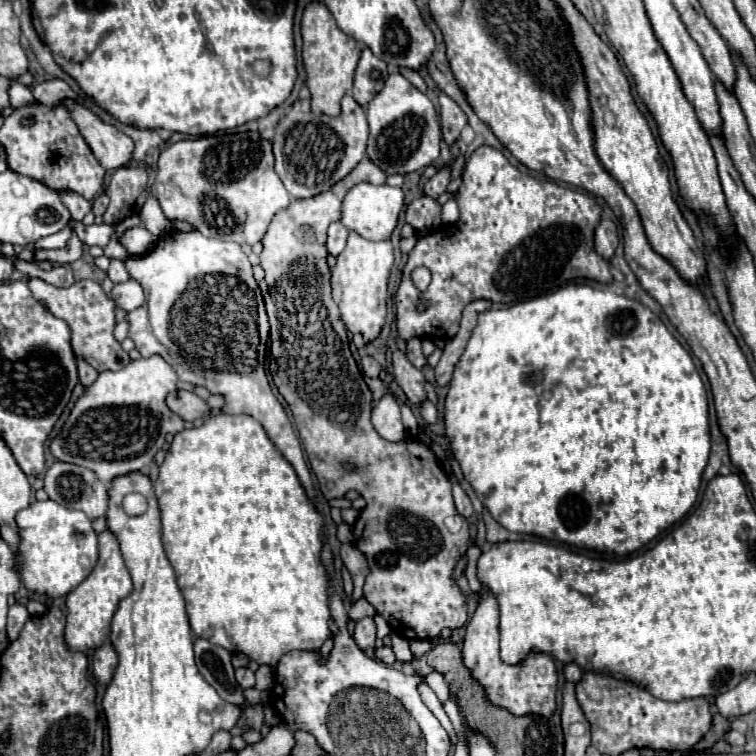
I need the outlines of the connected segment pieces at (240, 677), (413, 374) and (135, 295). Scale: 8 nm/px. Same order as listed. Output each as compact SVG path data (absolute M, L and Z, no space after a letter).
M247 667L237 669L237 671L235 671L235 677L237 677L237 683L239 683L243 689L255 685L255 673L253 673L251 669L247 669Z
M393 351L393 377L397 385L405 391L407 399L419 407L419 403L425 399L425 377L419 369L415 369L403 351Z
M133 279L125 281L125 283L117 283L111 291L111 299L115 301L115 305L123 311L133 311L137 307L143 305L143 289L139 287L139 283L135 283Z

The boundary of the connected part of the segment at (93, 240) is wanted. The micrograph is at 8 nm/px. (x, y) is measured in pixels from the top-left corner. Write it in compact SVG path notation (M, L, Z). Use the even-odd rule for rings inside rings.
M69 221L69 225L73 227L75 235L85 243L85 245L99 245L99 247L105 247L111 239L111 233L113 233L113 227L111 225L83 225L81 221Z

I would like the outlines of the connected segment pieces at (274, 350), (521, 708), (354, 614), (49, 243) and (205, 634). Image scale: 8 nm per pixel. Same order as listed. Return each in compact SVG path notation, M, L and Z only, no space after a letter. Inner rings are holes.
M363 157L359 165L339 183L335 183L329 191L319 193L309 199L293 199L289 207L281 209L265 237L263 251L259 255L261 267L265 271L265 279L259 285L263 293L263 301L267 307L269 323L271 323L271 357L269 371L273 373L273 383L289 403L289 409L295 419L295 427L301 435L301 443L307 449L307 457L313 473L319 479L319 487L323 497L343 497L349 489L355 489L365 501L365 509L353 525L353 545L367 557L371 573L365 579L365 599L377 609L379 615L391 625L393 633L399 637L413 639L435 639L439 637L443 627L459 629L467 621L467 599L459 591L451 573L457 565L459 557L465 555L469 547L469 537L465 533L453 535L445 527L445 517L455 515L451 481L443 473L443 467L433 453L433 449L413 437L405 437L397 443L391 443L373 429L369 413L371 413L371 391L355 365L355 359L349 349L347 329L339 317L339 309L331 299L329 277L331 271L327 267L327 227L341 217L341 201L345 193L357 183L375 183L383 185L387 175L371 163L371 159ZM353 463L355 469L347 471L343 465Z
M487 593L481 597L477 611L467 623L461 657L465 667L485 689L489 703L507 709L513 715L541 715L549 719L557 709L557 665L549 655L533 653L519 665L507 665L499 657L499 605L495 595Z
M359 599L353 607L349 607L349 617L353 619L353 621L359 621L359 619L363 619L363 617L367 617L367 615L375 615L375 609L365 601L365 599Z
M65 227L53 235L47 235L47 237L41 237L37 243L35 243L35 249L61 249L67 245L67 241L71 239L73 231L71 227Z
M215 415L209 417L207 423L201 427L185 429L173 437L173 443L167 451L165 461L159 467L159 477L155 481L155 493L159 499L161 509L161 523L163 523L163 545L167 559L171 561L177 585L185 597L187 613L191 621L191 629L197 637L209 639L215 645L225 647L231 653L245 653L249 659L257 661L259 665L275 667L279 659L295 649L319 649L329 637L329 603L327 603L327 575L323 565L319 563L321 553L321 539L319 531L323 527L323 515L315 511L311 501L305 495L303 485L297 479L295 469L291 463L275 449L271 439L267 437L265 429L259 421L249 415Z

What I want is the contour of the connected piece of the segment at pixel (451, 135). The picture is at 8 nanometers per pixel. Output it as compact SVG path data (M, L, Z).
M445 93L439 95L439 107L441 107L441 129L443 129L443 141L447 145L453 145L459 139L461 129L467 123L467 115L461 111L461 107Z

